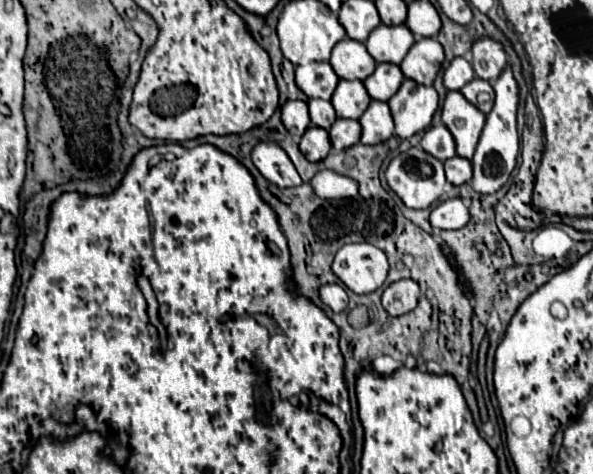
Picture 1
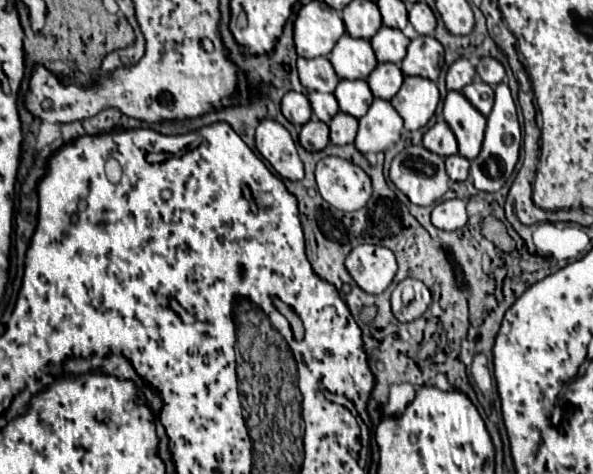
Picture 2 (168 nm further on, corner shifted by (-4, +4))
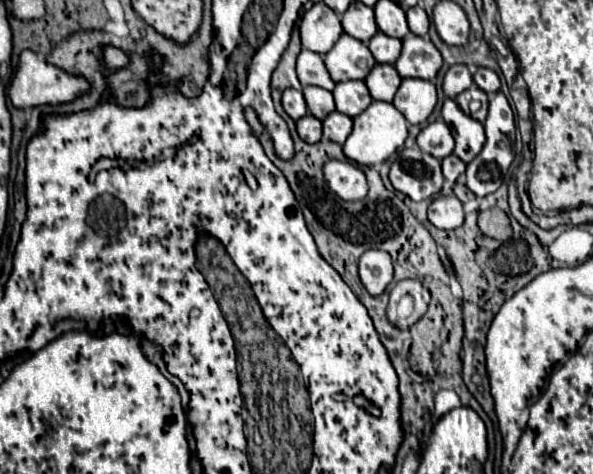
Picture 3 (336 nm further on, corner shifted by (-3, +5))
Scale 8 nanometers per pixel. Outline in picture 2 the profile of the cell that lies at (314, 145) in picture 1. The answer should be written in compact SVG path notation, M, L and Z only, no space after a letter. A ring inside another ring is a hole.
M310 119L306 125L302 125L298 141L306 151L320 151L328 145L328 125L318 121L318 119Z

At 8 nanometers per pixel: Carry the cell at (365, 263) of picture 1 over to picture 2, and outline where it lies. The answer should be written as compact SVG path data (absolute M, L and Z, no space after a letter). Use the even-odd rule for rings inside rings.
M358 245L348 255L346 269L366 293L382 293L396 275L396 259L386 247Z

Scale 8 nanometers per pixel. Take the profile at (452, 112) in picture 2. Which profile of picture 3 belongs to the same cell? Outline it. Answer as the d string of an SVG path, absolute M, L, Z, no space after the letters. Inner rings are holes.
M447 98L443 104L443 120L455 132L455 154L463 162L471 162L485 144L483 124L465 114L453 98Z

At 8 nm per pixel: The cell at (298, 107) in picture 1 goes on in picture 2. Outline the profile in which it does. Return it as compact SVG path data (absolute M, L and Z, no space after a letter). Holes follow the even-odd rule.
M288 91L282 99L282 115L292 123L292 125L304 125L312 117L312 107L306 95Z

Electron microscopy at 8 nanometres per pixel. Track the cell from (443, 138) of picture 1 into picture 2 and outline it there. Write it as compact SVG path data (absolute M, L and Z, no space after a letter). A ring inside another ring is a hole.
M438 119L436 125L432 125L426 135L424 135L424 147L440 157L456 155L458 153L458 143L452 133L452 129L446 125L444 119Z

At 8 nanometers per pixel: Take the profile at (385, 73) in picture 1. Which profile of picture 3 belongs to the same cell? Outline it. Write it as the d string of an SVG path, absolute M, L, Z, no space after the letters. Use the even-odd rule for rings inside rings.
M375 64L375 68L365 78L365 84L367 84L373 100L391 102L401 84L401 76L391 64Z

